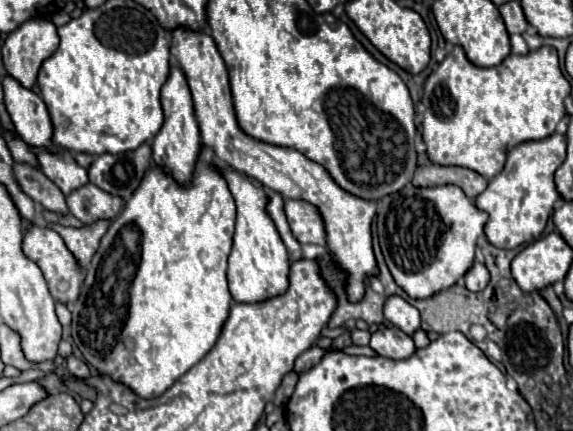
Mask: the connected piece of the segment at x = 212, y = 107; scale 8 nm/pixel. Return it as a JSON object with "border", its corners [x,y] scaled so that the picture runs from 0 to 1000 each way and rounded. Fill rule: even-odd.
{"border":[[[325,63],[304,67],[297,118],[311,137],[318,165],[325,169],[356,332],[373,346],[384,378],[408,387],[415,401],[426,401],[454,420],[461,434],[489,448],[492,457],[531,462],[534,471],[545,471],[555,485],[569,531],[569,573],[583,596],[583,606],[590,610],[590,619],[607,638],[604,652],[607,698],[611,703],[628,698],[639,680],[639,652],[660,638],[660,615],[649,582],[649,536],[646,536],[646,517],[656,494],[656,466],[635,466],[628,457],[597,443],[562,383],[534,369],[527,355],[440,323],[415,295],[412,262],[405,248],[398,165],[363,72],[356,67],[335,72]]]}

